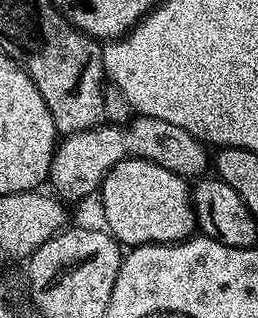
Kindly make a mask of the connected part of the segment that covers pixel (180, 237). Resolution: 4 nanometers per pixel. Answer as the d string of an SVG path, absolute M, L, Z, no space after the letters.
M136 157L117 163L103 178L102 197L106 228L124 246L169 245L186 241L196 232L195 208L191 206L188 182L157 163Z

